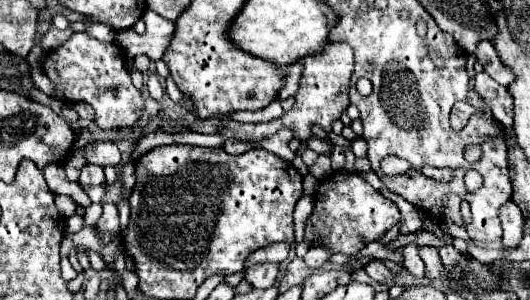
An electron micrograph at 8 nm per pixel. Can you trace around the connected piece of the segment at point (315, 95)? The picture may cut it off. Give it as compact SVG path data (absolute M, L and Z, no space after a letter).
M329 44L327 50L323 50L317 56L307 56L303 60L303 74L301 74L301 84L295 98L295 104L289 112L285 112L281 118L269 120L269 122L261 122L261 124L239 124L235 120L223 118L225 122L225 130L223 136L227 138L239 138L239 140L251 140L251 138L267 138L277 134L279 130L287 128L295 134L295 138L299 138L299 142L307 142L313 132L313 126L321 126L325 132L331 132L331 124L335 120L341 118L341 114L347 110L349 106L349 82L351 82L351 74L353 74L353 50L347 44Z

